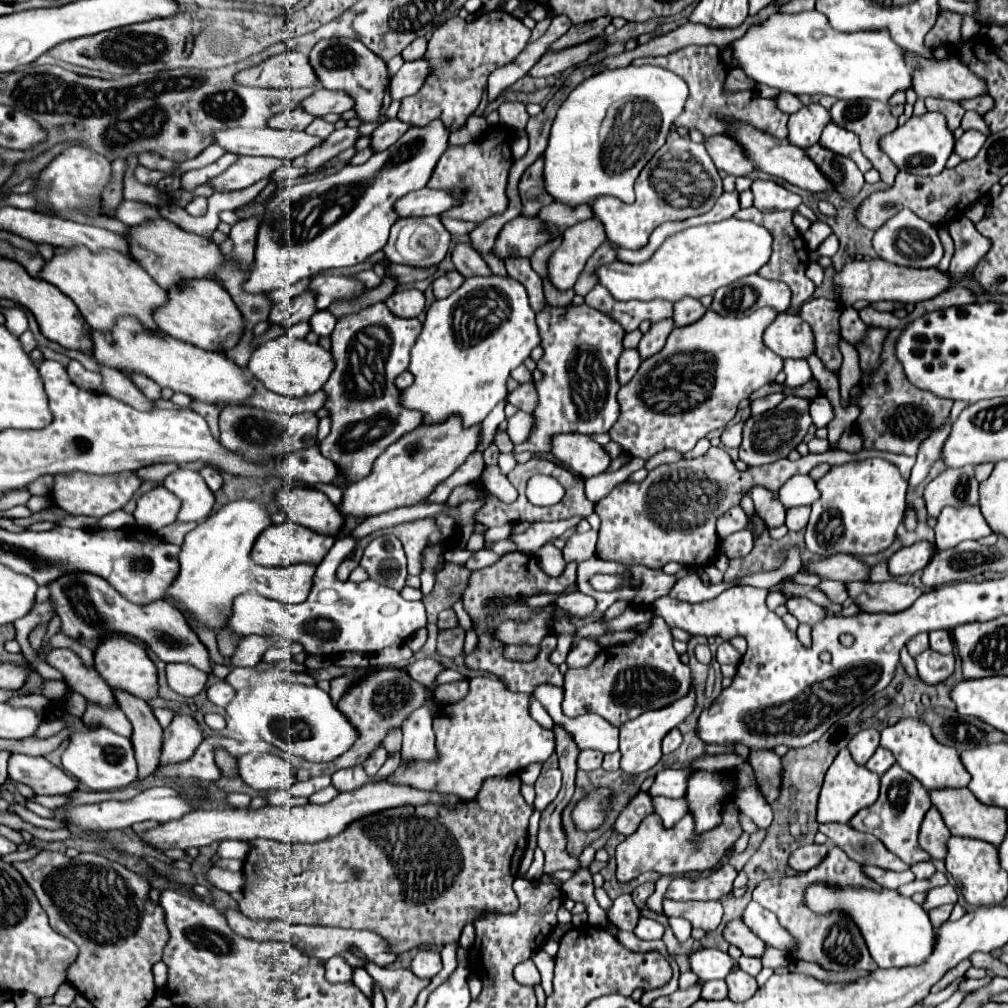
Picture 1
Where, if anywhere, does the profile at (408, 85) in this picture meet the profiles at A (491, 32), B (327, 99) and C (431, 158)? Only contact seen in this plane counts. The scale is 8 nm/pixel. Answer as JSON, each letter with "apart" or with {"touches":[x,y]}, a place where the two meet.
{"A":{"touches":[424,79]},"B":"apart","C":"apart"}

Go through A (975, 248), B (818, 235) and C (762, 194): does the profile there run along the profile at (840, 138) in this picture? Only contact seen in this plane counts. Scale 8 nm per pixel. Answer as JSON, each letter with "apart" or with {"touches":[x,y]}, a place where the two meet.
{"A":"apart","B":"apart","C":"apart"}

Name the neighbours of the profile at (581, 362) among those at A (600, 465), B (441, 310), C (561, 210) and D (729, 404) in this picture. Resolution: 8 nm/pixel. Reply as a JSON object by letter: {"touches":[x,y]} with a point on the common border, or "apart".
{"A":{"touches":[565,433]},"B":{"touches":[538,329]},"C":"apart","D":{"touches":[619,409]}}

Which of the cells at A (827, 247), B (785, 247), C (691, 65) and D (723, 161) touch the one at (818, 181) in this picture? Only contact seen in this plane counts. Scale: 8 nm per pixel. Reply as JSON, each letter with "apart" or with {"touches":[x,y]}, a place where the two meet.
{"A":"apart","B":"apart","C":{"touches":[760,131]},"D":{"touches":[744,151]}}

